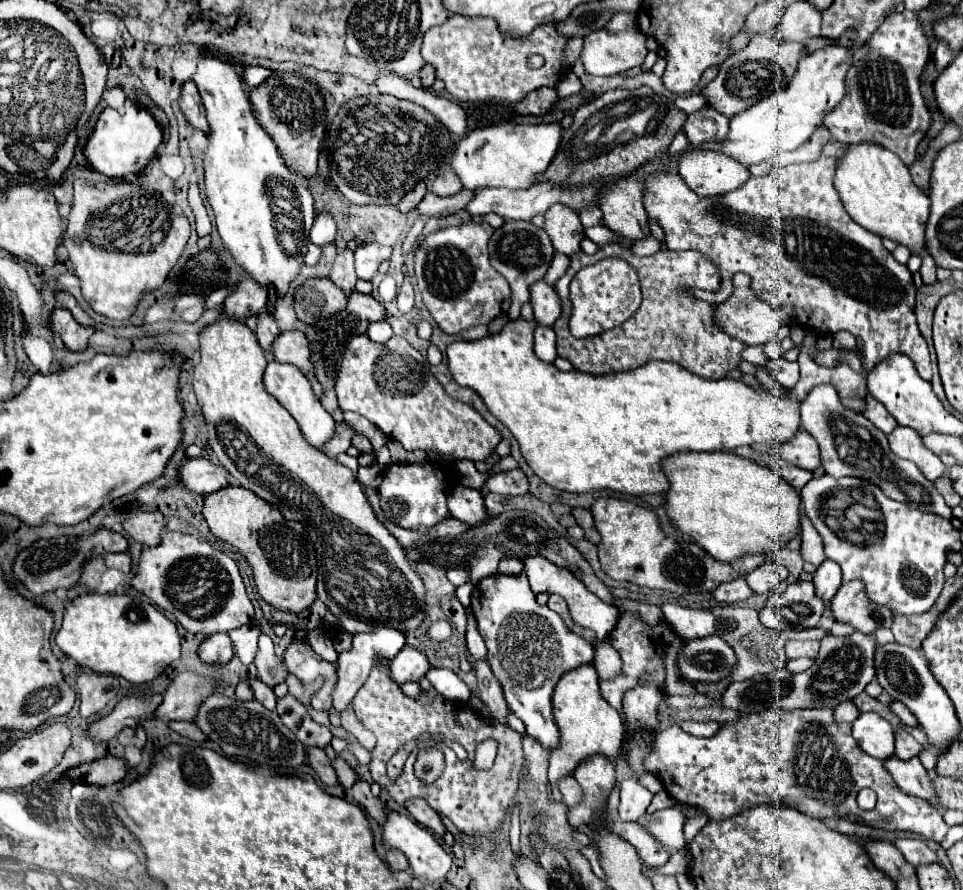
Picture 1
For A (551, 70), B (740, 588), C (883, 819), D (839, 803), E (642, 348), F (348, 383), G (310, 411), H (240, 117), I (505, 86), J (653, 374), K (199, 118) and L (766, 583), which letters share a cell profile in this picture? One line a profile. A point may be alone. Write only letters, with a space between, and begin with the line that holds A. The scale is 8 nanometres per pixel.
A I
B
C D
E
F
G
H
J
K
L

